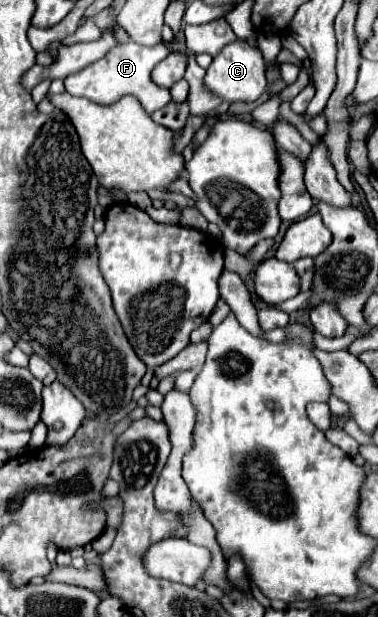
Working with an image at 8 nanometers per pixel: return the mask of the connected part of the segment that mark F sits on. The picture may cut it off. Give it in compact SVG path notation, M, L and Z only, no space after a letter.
M136 42L118 44L98 62L92 62L84 70L80 70L78 74L68 76L64 80L64 84L72 96L84 97L94 102L104 102L104 104L118 100L122 94L132 94L140 100L142 108L148 114L152 114L170 102L170 90L166 90L164 86L158 86L150 78L152 68L166 56L168 56L168 46L164 42L160 42L158 46L148 46L148 48L138 46Z

